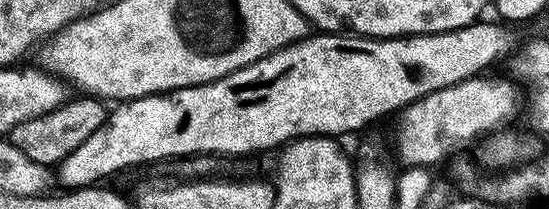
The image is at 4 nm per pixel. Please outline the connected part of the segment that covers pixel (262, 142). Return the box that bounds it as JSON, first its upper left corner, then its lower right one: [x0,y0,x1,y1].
[58,22,514,189]

